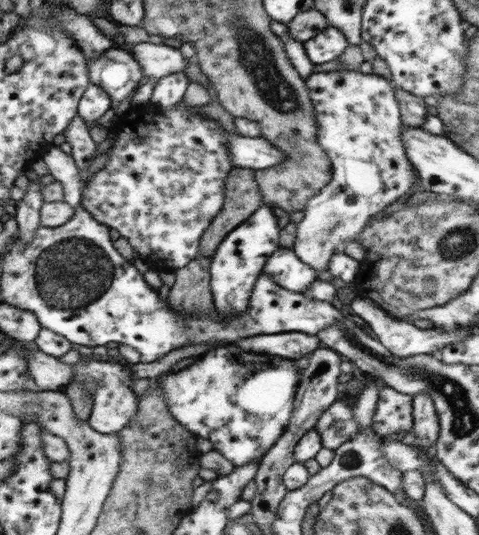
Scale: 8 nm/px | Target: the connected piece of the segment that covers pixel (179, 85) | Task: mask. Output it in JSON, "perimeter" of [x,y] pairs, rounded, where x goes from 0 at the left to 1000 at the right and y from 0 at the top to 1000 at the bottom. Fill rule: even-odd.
{"perimeter":[[[386,135],[359,136],[328,148],[315,193],[334,204],[370,196],[384,185],[395,153]]]}

